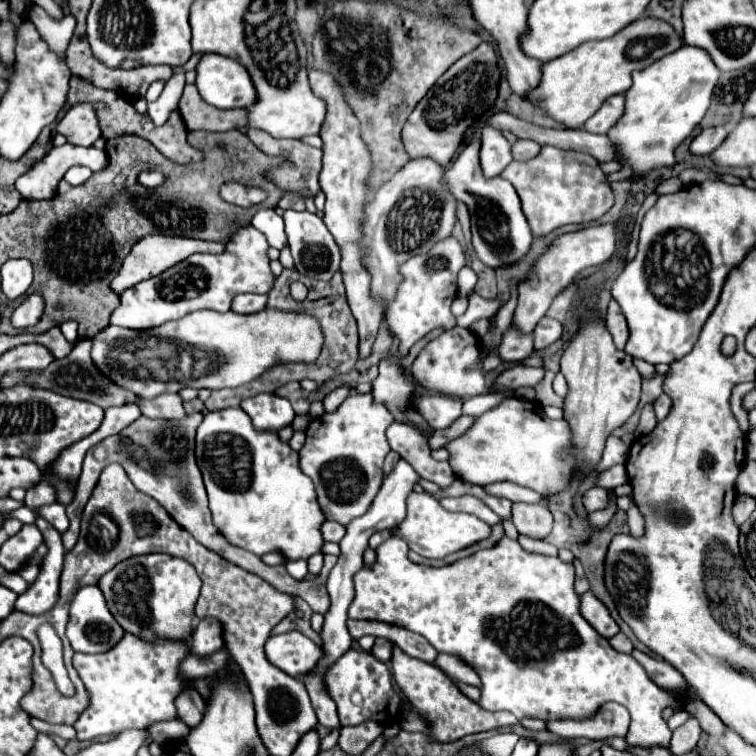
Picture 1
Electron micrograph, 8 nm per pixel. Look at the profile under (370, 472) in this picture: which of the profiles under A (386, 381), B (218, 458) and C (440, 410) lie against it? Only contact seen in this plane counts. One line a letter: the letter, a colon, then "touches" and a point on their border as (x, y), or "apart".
A: touches (384, 404)
B: touches (313, 485)
C: apart

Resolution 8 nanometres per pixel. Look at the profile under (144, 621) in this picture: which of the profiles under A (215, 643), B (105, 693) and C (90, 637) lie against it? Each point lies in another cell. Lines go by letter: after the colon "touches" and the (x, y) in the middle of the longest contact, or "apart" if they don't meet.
A: touches (193, 629)
B: touches (156, 637)
C: touches (109, 609)

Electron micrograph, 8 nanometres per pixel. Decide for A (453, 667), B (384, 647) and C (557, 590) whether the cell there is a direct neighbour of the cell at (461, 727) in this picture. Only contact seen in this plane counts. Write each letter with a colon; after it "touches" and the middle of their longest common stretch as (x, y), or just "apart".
A: touches (443, 671)
B: touches (391, 654)
C: touches (498, 710)

